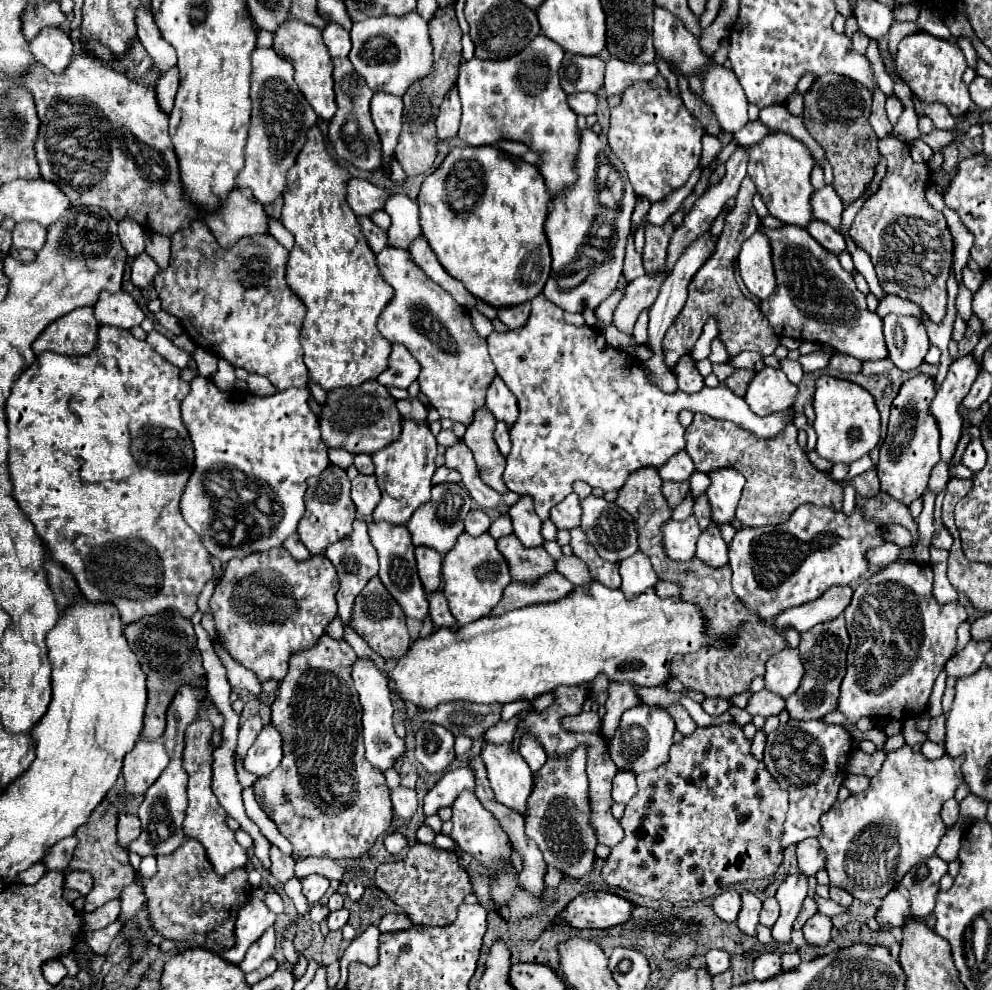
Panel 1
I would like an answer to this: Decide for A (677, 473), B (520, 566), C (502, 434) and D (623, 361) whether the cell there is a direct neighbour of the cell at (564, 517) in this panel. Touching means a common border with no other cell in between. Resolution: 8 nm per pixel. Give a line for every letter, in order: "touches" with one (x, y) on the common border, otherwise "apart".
A: apart
B: apart
C: apart
D: touches (557, 504)

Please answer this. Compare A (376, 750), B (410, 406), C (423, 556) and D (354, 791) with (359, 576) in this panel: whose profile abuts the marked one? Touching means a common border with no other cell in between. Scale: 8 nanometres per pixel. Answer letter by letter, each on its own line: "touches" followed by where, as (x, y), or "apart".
A: touches (373, 661)
B: apart
C: apart
D: touches (350, 646)

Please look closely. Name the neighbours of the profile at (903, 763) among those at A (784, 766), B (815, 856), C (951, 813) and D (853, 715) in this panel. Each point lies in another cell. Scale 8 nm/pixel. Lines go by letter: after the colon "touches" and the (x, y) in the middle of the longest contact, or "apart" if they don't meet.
A: touches (822, 815)
B: touches (822, 850)
C: touches (941, 810)
D: apart

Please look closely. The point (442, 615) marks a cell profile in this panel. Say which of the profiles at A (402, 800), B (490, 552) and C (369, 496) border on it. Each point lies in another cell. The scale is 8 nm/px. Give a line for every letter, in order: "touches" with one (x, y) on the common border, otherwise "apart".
A: apart
B: touches (449, 607)
C: apart

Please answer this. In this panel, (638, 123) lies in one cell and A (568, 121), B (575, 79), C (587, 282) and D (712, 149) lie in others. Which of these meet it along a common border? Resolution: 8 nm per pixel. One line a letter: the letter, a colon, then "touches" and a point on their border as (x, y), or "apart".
A: apart
B: apart
C: touches (623, 167)
D: touches (702, 150)

